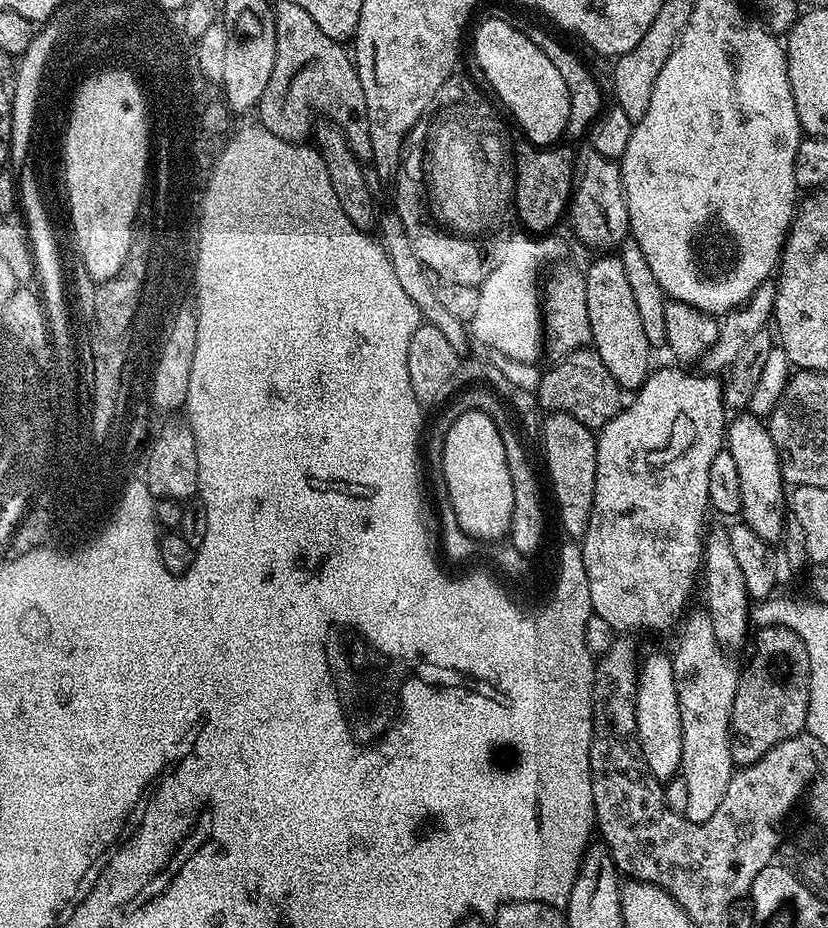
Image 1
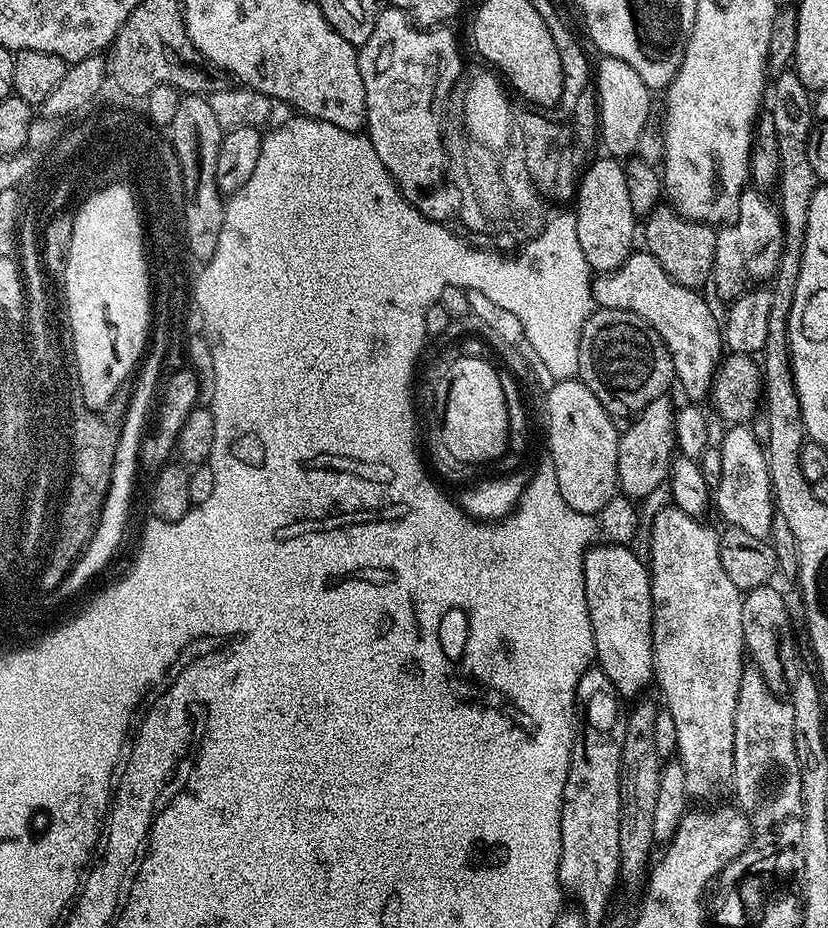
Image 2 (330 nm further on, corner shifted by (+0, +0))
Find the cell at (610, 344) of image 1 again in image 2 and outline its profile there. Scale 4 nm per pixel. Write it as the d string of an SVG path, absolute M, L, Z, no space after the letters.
M616 158L603 159L593 159L585 167L574 197L579 245L591 271L596 274L607 274L622 266L634 251L632 243L638 240L638 217L634 210L630 210L624 164Z

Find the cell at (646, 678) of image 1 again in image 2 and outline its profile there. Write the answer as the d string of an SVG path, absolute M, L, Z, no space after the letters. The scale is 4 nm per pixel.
M620 542L612 544L597 543L584 555L584 589L586 606L590 614L590 626L596 647L595 663L610 678L621 697L639 697L647 684L654 680L652 670L652 578L650 568Z

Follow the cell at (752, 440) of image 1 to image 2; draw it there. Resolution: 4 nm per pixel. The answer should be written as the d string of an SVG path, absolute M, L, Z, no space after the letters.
M647 250L633 251L632 255L626 258L626 262L622 262L622 266L618 266L613 272L597 275L591 283L593 298L600 308L617 308L630 314L638 314L642 322L646 322L660 335L674 362L675 383L678 388L680 384L681 390L688 395L685 397L692 402L707 401L712 390L712 379L716 377L716 369L722 359L722 328L718 323L718 316L716 320L712 313L711 306L700 297L701 293L697 289L674 282L674 278L670 278L670 274L662 270L660 263Z

